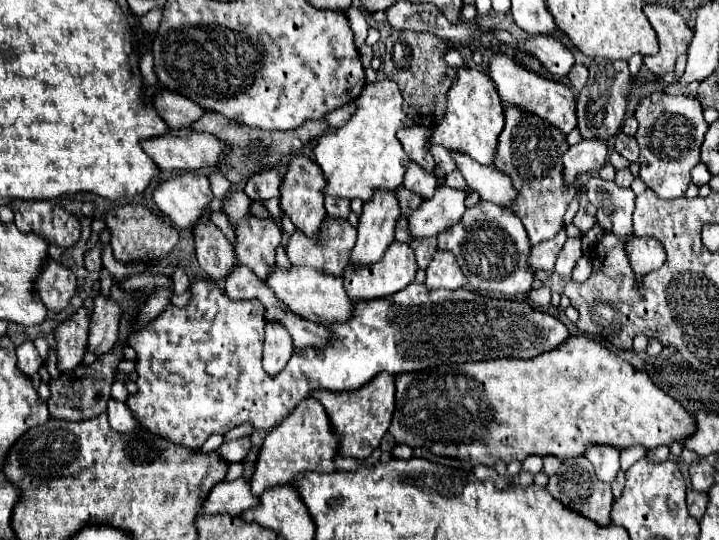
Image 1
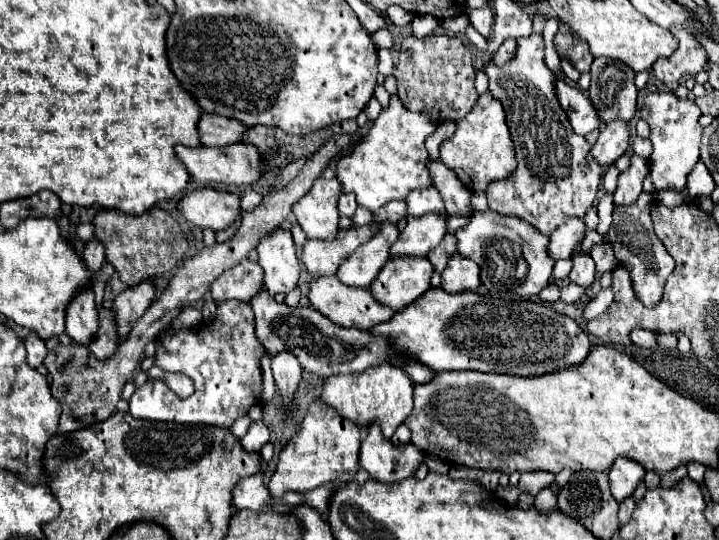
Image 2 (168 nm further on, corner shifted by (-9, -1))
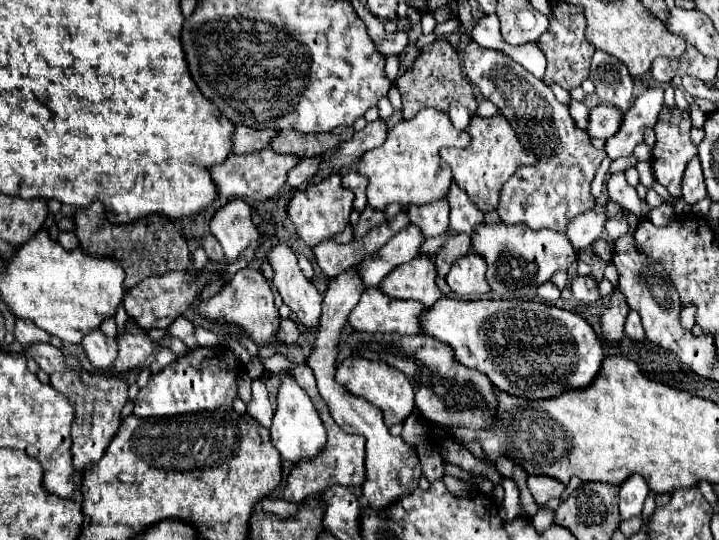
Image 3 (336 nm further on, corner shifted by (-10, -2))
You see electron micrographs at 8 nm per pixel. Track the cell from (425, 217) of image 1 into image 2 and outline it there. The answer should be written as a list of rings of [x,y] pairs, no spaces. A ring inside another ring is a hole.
[[[428,214],[420,218],[408,218],[406,228],[398,240],[390,246],[390,256],[426,256],[444,238],[446,214]]]

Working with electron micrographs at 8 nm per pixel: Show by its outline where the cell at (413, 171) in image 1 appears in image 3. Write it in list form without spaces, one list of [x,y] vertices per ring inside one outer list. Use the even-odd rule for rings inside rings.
[[[447,199],[431,201],[423,205],[407,205],[409,221],[415,223],[425,237],[437,237],[449,227],[449,205]]]

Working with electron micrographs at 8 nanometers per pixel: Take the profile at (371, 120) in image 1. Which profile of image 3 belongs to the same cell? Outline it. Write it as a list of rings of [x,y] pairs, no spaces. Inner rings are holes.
[[[423,109],[409,121],[399,121],[389,129],[381,147],[367,151],[359,163],[357,173],[369,179],[367,203],[375,211],[383,211],[391,203],[429,203],[443,199],[451,185],[451,167],[439,157],[441,147],[467,147],[467,131],[457,131],[445,113],[437,109]]]

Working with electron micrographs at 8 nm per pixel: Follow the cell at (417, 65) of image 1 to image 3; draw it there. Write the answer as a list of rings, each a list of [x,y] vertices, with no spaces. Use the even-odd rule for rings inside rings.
[[[433,41],[431,45],[425,45],[419,51],[411,69],[407,69],[403,75],[397,77],[395,85],[403,97],[403,119],[415,117],[425,107],[433,107],[437,111],[449,113],[451,103],[459,103],[459,105],[467,107],[471,115],[477,111],[473,87],[461,69],[459,51],[449,41]]]

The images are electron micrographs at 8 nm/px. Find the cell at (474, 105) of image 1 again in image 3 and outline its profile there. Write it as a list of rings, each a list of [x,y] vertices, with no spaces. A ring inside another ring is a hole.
[[[499,113],[493,117],[473,115],[467,125],[467,133],[471,137],[469,145],[465,149],[445,147],[445,149],[441,149],[441,159],[451,165],[455,183],[469,195],[469,199],[481,211],[493,211],[493,209],[497,209],[499,191],[507,183],[507,179],[515,173],[517,167],[531,163],[535,157],[531,157],[531,153],[527,153],[523,149],[523,145],[519,145],[515,131],[505,121],[505,117]]]

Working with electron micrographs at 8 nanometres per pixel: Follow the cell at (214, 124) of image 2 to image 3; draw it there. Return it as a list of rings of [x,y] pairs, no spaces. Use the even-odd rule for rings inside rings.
[[[235,125],[231,135],[231,151],[233,153],[251,153],[263,147],[269,147],[271,137],[275,137],[275,131],[257,131],[251,127]]]

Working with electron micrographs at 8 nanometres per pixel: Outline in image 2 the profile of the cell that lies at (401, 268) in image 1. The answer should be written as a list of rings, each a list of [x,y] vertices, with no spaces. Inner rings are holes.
[[[394,258],[384,264],[370,292],[392,310],[402,310],[430,288],[432,272],[428,258]]]

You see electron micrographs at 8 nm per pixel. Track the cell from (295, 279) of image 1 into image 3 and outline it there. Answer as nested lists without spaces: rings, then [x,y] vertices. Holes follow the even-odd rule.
[[[367,287],[349,313],[347,323],[355,331],[367,333],[399,333],[399,335],[417,335],[419,333],[419,313],[425,307],[417,301],[391,299],[381,293],[377,287]]]

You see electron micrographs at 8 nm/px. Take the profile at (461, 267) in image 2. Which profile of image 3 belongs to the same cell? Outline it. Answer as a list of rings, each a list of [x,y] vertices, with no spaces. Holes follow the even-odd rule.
[[[469,251],[465,257],[459,257],[451,265],[451,271],[447,273],[445,279],[451,291],[459,297],[483,295],[489,291],[489,285],[485,281],[485,271],[487,271],[487,263],[483,261],[483,257]]]

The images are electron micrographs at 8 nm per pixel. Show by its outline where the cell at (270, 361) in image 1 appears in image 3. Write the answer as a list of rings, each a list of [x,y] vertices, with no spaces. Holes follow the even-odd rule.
[[[285,375],[281,379],[281,385],[277,389],[277,409],[275,409],[275,417],[273,417],[273,425],[269,429],[271,433],[271,441],[273,447],[281,453],[283,459],[297,463],[299,459],[305,457],[315,457],[315,453],[319,453],[325,445],[325,429],[323,423],[309,399],[309,395],[305,393],[305,389],[299,387],[295,375]]]

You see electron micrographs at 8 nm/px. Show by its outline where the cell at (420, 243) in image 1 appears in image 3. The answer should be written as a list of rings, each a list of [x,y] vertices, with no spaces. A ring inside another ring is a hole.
[[[453,233],[449,237],[449,241],[435,253],[435,265],[437,265],[437,273],[441,277],[447,275],[451,263],[463,255],[467,255],[471,249],[471,239],[465,233]]]

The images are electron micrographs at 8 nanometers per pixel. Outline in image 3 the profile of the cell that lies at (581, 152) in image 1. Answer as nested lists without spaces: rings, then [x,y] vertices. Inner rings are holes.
[[[649,87],[643,91],[631,109],[623,113],[623,121],[619,131],[605,141],[605,153],[609,159],[631,157],[633,149],[643,141],[643,131],[653,127],[659,119],[659,111],[663,107],[663,89]]]

